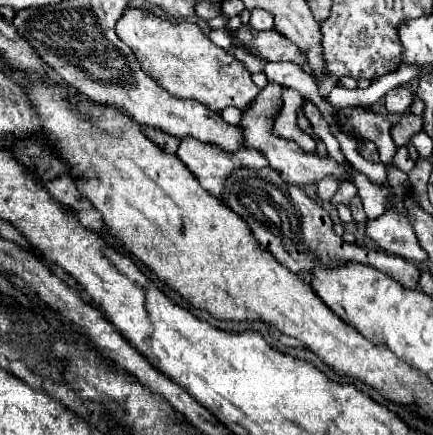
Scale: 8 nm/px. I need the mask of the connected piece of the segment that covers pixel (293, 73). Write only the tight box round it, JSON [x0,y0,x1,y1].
[264,61,320,105]

